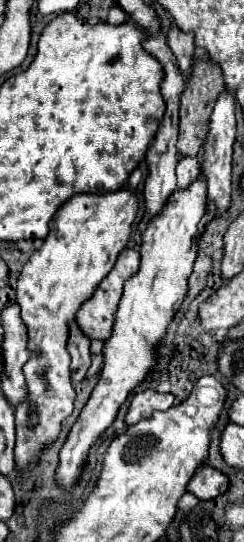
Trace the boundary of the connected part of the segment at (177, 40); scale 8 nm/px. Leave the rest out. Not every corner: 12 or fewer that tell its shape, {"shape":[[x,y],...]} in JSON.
{"shape":[[172,23],[168,45],[184,75],[190,75],[194,33]]}

